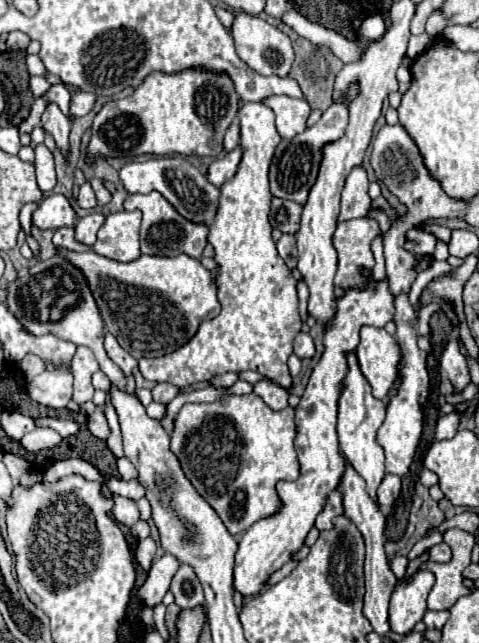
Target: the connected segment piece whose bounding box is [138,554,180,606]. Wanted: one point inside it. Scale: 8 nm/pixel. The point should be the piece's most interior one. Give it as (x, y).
(163, 570)

